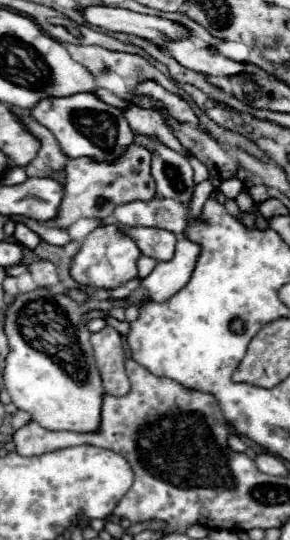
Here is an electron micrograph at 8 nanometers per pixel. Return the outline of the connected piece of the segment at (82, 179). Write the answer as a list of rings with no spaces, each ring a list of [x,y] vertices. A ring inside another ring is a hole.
[[[130,145],[128,153],[120,161],[114,161],[112,165],[104,165],[86,157],[70,159],[66,165],[66,195],[64,205],[60,207],[60,217],[56,221],[50,221],[48,225],[56,225],[60,229],[70,227],[80,217],[88,219],[106,219],[112,215],[112,209],[116,205],[122,205],[124,201],[150,201],[156,195],[156,183],[150,175],[150,153],[148,149],[140,145]]]

